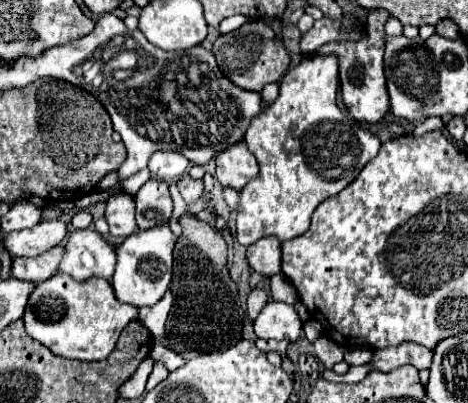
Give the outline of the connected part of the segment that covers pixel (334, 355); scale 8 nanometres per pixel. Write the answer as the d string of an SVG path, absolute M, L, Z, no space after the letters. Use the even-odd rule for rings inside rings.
M319 337L315 343L315 355L319 357L319 361L325 365L325 369L333 369L335 363L343 361L343 347L337 345L335 341L327 339L327 337Z

